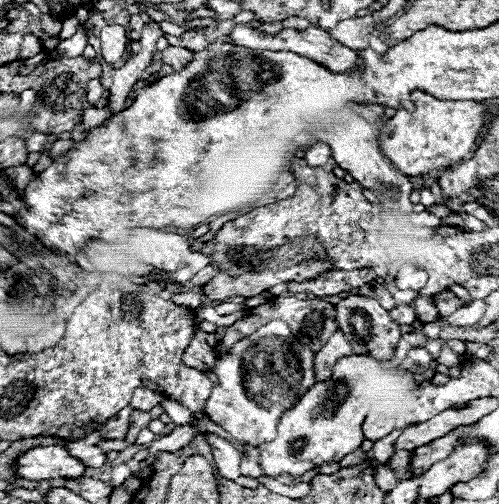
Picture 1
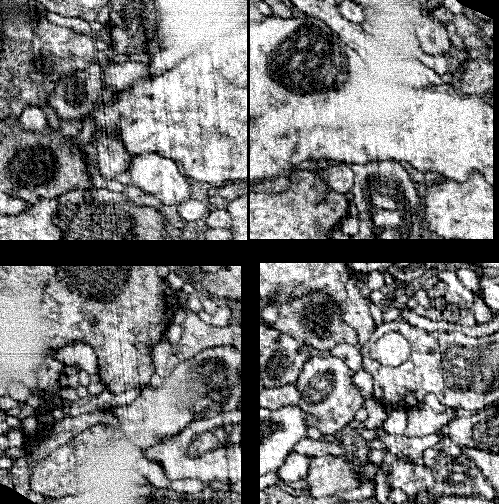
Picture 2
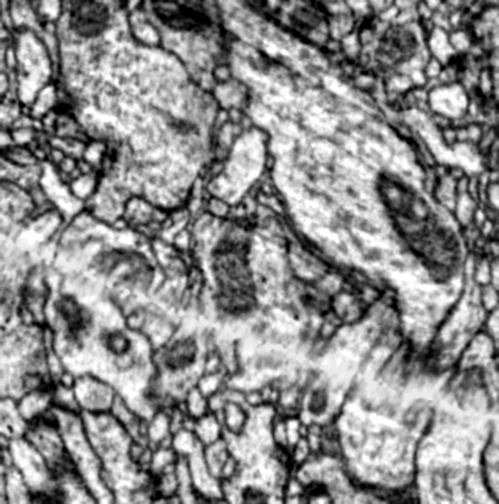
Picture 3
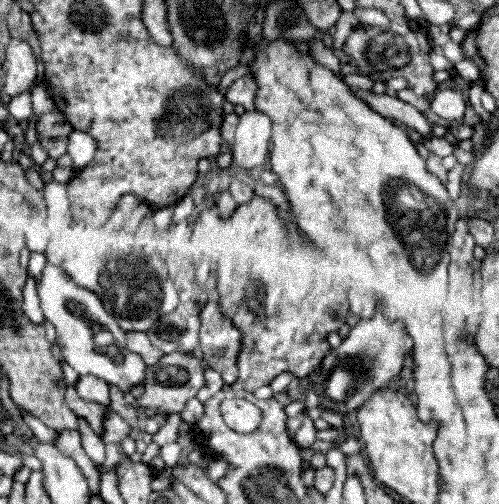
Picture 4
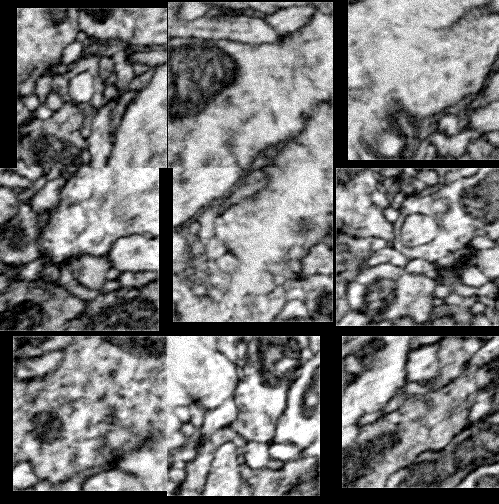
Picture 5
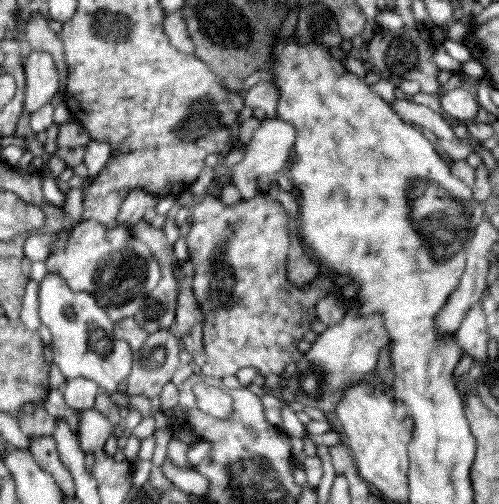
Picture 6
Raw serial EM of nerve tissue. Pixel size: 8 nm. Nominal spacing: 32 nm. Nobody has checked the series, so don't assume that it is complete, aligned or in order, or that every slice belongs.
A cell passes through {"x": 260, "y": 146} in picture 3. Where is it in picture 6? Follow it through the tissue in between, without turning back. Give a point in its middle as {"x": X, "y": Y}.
{"x": 266, "y": 155}

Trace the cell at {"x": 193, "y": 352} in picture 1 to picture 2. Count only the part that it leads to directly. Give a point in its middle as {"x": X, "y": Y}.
{"x": 165, "y": 361}

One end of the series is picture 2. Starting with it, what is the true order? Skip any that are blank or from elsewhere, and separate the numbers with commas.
2, 5, 4, 6, 1, 3

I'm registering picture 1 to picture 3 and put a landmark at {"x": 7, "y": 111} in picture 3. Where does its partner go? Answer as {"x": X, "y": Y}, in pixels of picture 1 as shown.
{"x": 91, "y": 488}

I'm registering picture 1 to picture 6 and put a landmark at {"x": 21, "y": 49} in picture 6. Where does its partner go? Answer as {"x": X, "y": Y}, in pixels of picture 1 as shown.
{"x": 18, "y": 482}

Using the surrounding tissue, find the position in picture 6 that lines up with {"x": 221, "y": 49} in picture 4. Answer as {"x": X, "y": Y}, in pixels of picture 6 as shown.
{"x": 246, "y": 53}

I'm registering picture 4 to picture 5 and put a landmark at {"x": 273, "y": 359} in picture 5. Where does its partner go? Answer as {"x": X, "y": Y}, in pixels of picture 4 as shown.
{"x": 125, "y": 281}

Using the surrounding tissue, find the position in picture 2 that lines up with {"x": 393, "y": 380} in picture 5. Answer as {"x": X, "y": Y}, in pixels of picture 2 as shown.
{"x": 270, "y": 465}

